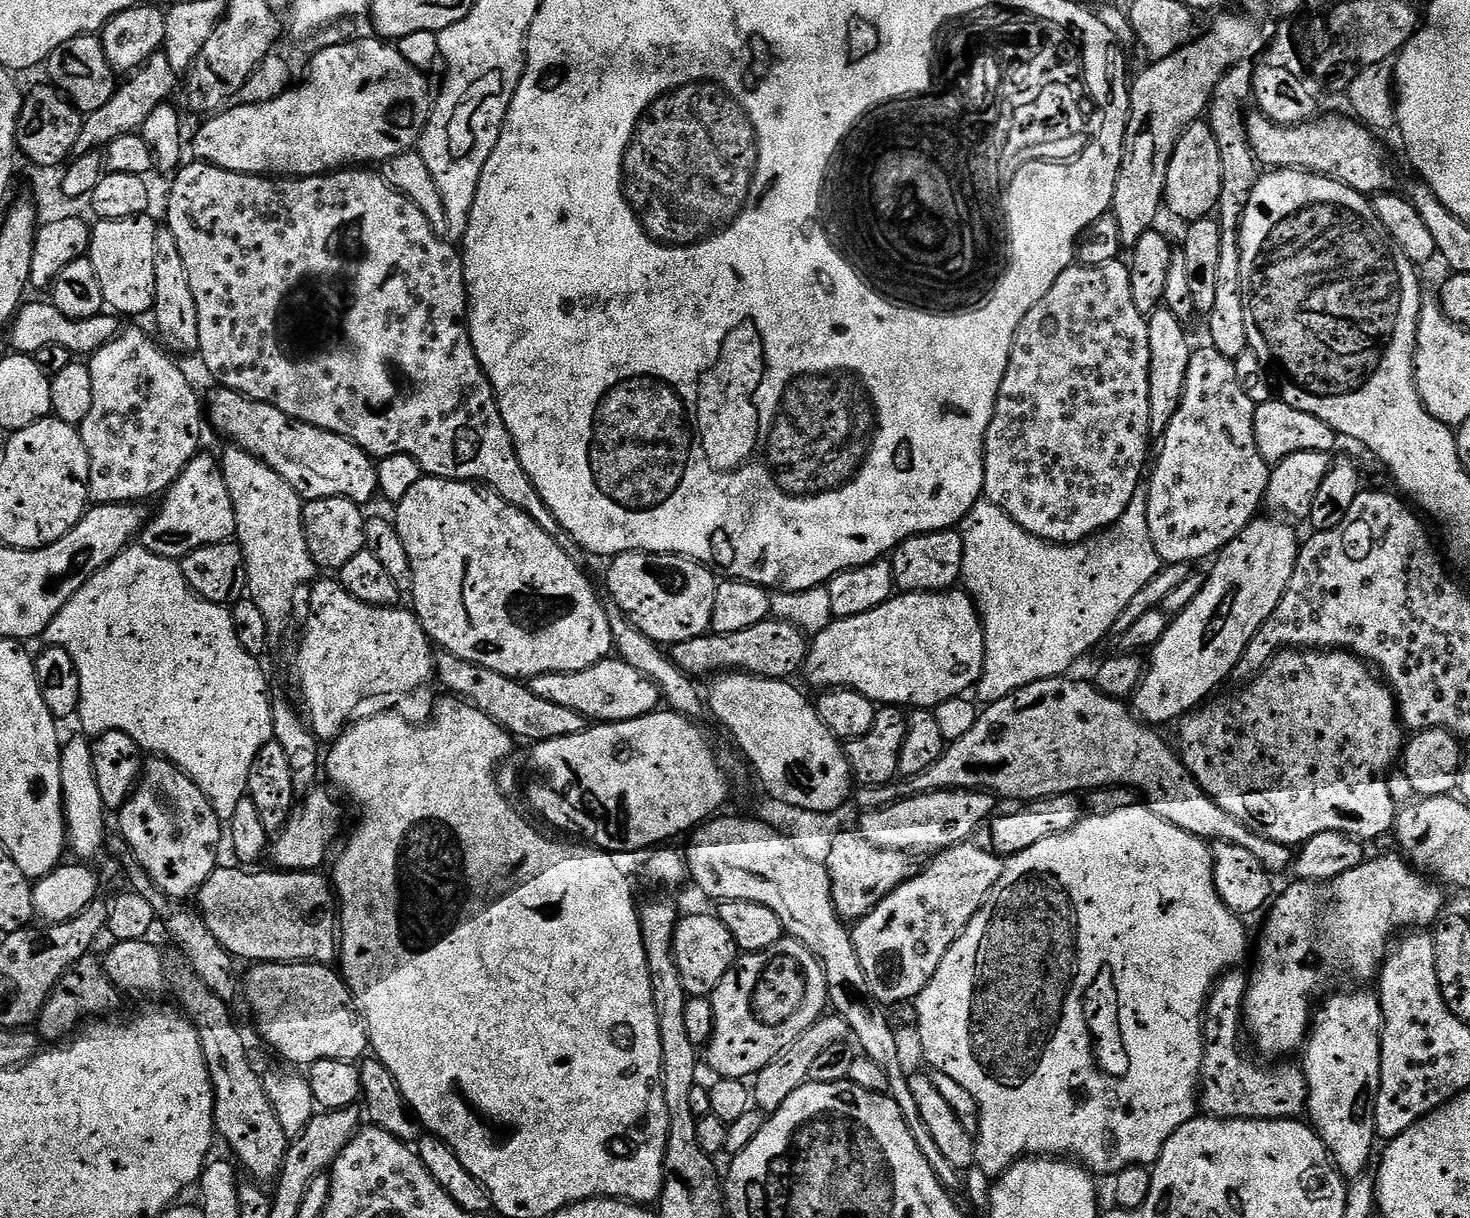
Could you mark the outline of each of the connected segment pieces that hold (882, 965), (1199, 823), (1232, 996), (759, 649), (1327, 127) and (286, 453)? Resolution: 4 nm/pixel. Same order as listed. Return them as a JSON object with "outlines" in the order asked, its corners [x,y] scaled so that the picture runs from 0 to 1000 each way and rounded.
{"outlines":[[[[656,691],[636,700],[635,706],[637,707],[629,716],[628,713],[618,721],[616,726],[609,729],[595,748],[582,756],[579,763],[581,780],[584,780],[584,790],[586,790],[593,818],[599,825],[622,822],[633,803],[635,803],[648,774],[656,766],[660,754],[663,754],[663,750],[669,743],[673,731],[676,731],[683,713],[683,706],[671,695],[669,696],[666,696],[664,691]]],[[[729,557],[703,560],[671,579],[665,587],[661,599],[656,605],[647,608],[643,613],[641,622],[638,622],[638,626],[635,626],[633,632],[617,638],[614,641],[612,653],[624,654],[631,650],[640,650],[644,647],[661,647],[680,655],[684,654],[686,657],[694,657],[691,658],[701,658],[710,654],[722,654],[726,650],[737,652],[744,647],[757,647],[759,644],[762,644],[764,647],[775,651],[783,667],[796,675],[796,678],[807,681],[807,685],[812,685],[820,691],[845,695],[845,698],[850,698],[850,701],[853,701],[853,704],[859,708],[860,713],[866,718],[873,716],[876,713],[877,715],[880,712],[880,700],[877,694],[864,691],[842,675],[839,668],[834,668],[834,665],[831,665],[829,658],[826,658],[816,648],[810,632],[807,632],[805,625],[799,617],[798,612],[797,614],[786,602],[788,600],[786,597],[773,589],[765,576],[753,571],[745,561],[727,557]]],[[[836,796],[828,805],[827,809],[824,811],[824,815],[822,817],[822,824],[819,828],[819,874],[816,879],[816,899],[815,901],[815,906],[821,915],[828,916],[830,920],[884,920],[889,914],[890,911],[890,887],[887,884],[886,876],[882,877],[879,872],[871,872],[869,877],[862,877],[856,869],[851,870],[850,868],[846,865],[846,854],[848,857],[848,842],[846,840],[846,817],[849,814],[849,803],[848,797]]],[[[523,507],[516,511],[516,514],[502,517],[502,521],[480,521],[467,527],[461,527],[456,530],[456,538],[458,544],[471,557],[506,552],[510,555],[520,555],[522,558],[536,558],[541,552],[544,553],[546,549],[550,531],[550,523],[544,516],[537,511]]],[[[856,90],[850,91],[848,95],[849,116],[855,132],[863,140],[884,138],[885,141],[904,144],[931,163],[946,158],[949,155],[947,154],[950,151],[950,141],[944,132],[944,123],[935,112],[937,109],[919,94],[899,95],[890,101],[875,103],[868,102]]],[[[148,318],[147,323],[142,328],[140,328],[140,342],[144,344],[144,348],[155,360],[160,367],[167,369],[173,376],[181,379],[184,386],[192,389],[195,396],[207,411],[216,411],[216,409],[227,409],[235,407],[246,415],[250,415],[253,410],[257,407],[257,389],[254,375],[246,369],[241,363],[233,360],[227,355],[222,355],[218,351],[211,350],[205,345],[197,343],[197,340],[192,340],[186,333],[181,330],[171,328],[169,325],[162,323],[156,319]]]]}

